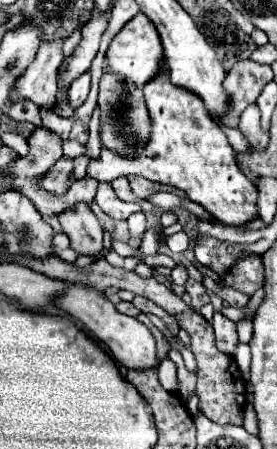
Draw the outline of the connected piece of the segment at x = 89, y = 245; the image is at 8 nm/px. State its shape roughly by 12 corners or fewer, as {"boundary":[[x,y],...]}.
{"boundary":[[85,203],[59,221],[77,255],[101,257],[103,227]]}

